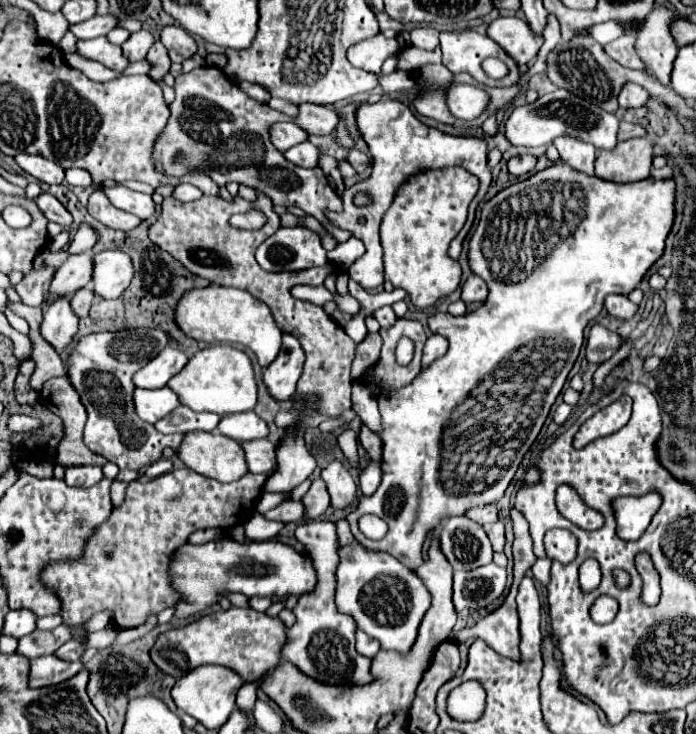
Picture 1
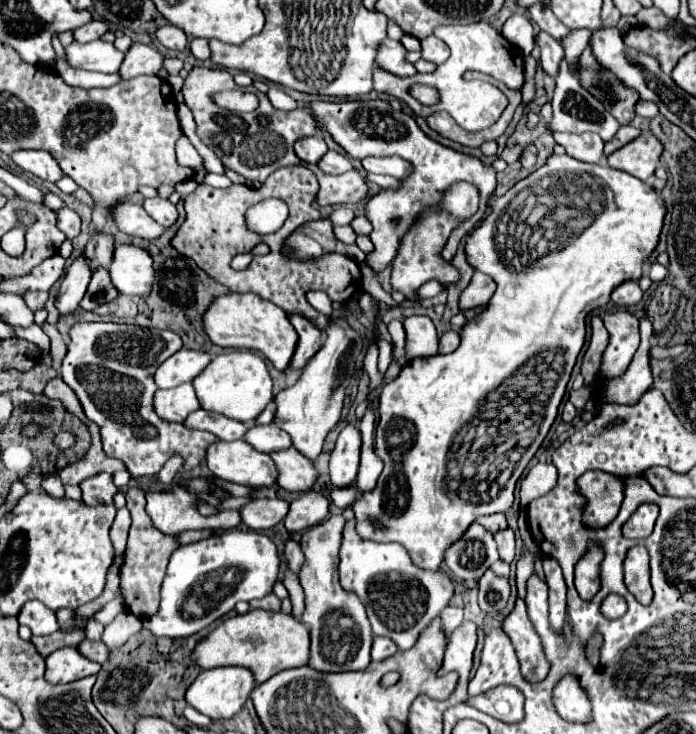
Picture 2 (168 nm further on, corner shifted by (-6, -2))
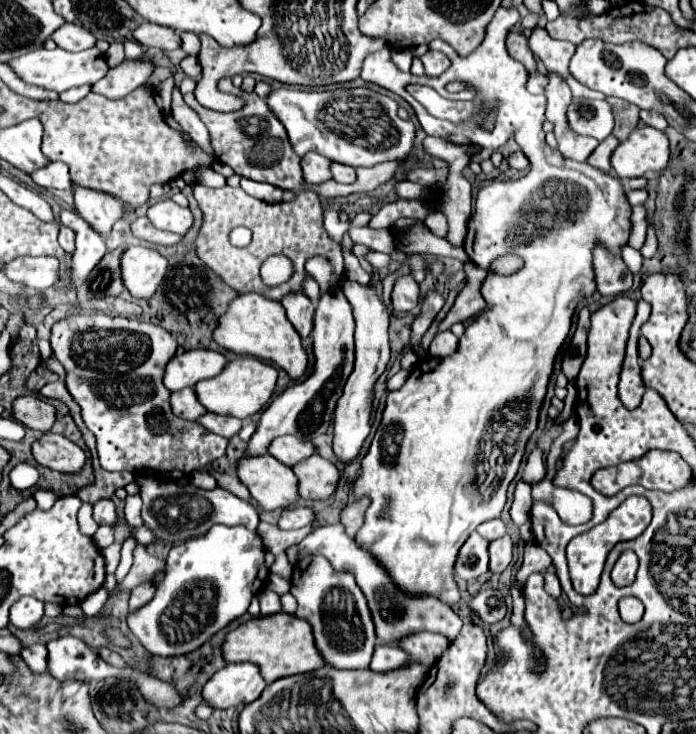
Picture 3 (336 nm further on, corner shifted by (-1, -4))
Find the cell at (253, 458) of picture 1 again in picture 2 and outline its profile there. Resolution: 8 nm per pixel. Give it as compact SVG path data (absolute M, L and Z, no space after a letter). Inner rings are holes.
M290 447L290 451L274 451L272 459L280 471L278 485L286 491L310 491L318 479L314 461L304 457L300 451Z

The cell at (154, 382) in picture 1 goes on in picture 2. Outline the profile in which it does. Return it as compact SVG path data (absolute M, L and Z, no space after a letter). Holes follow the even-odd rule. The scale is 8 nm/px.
M180 349L170 359L166 359L156 371L156 385L160 389L172 389L182 383L188 383L194 377L198 377L208 367L210 361L212 361L210 353Z

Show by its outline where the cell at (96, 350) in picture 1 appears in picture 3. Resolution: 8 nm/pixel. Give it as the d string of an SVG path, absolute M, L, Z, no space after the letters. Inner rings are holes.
M105 313L69 315L53 325L51 349L65 367L65 385L71 397L79 403L85 425L97 437L97 451L103 469L131 471L137 475L147 473L163 479L181 479L183 475L189 477L191 473L205 469L205 465L213 463L225 453L227 439L207 431L205 427L199 427L195 421L177 419L171 413L169 391L163 387L161 377L167 361L175 355L177 341L165 329Z

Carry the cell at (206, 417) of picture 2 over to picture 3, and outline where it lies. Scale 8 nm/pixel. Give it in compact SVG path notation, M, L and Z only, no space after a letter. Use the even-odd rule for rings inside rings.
M205 413L203 417L197 419L199 425L203 425L205 429L209 429L215 435L221 435L225 439L231 439L233 435L239 433L243 421L235 419L235 417L223 417L223 415L215 415L215 413Z

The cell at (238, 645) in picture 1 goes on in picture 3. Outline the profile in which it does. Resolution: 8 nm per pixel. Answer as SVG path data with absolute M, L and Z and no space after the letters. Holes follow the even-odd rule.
M283 611L273 615L259 615L245 623L241 623L237 629L231 629L225 635L223 641L223 659L225 663L253 663L259 665L263 679L267 683L273 683L281 677L297 675L297 673L309 673L319 667L323 667L323 657L315 649L311 625L295 615L287 615Z

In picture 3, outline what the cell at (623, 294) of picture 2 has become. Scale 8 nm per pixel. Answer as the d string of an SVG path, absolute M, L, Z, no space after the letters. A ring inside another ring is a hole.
M595 249L593 265L595 265L597 291L601 295L617 297L631 289L633 275L629 273L629 269L625 267L621 257L615 257L605 249Z

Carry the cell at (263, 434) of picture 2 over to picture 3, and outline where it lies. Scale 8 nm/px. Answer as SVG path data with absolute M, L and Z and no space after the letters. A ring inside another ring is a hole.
M283 435L283 437L277 437L269 443L267 453L271 453L283 465L293 467L297 461L313 455L315 447L311 441L303 441L303 439L293 437L293 435Z

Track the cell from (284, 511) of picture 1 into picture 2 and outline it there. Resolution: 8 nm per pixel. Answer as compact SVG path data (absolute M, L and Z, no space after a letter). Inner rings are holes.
M252 499L240 509L242 523L254 531L272 529L286 513L288 503L284 499Z

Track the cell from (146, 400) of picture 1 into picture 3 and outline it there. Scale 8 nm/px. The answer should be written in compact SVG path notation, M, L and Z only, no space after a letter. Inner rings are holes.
M181 389L181 391L175 391L171 393L171 409L175 413L175 417L181 417L181 419L197 419L201 417L207 409L197 401L197 395L193 389Z

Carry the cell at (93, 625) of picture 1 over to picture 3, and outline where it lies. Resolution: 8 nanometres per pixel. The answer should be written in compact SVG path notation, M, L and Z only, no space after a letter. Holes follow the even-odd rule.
M33 643L25 649L21 649L21 657L29 665L31 671L43 673L47 671L47 645L45 643Z

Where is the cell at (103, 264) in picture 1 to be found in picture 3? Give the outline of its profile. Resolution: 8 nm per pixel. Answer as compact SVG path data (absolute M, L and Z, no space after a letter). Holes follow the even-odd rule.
M129 247L121 257L125 289L137 299L149 299L167 273L167 259L149 247Z

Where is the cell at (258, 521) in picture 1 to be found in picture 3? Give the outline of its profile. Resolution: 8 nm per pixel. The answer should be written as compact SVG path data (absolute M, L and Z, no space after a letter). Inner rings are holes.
M291 507L281 513L279 529L301 529L311 525L315 519L315 511L311 507Z

